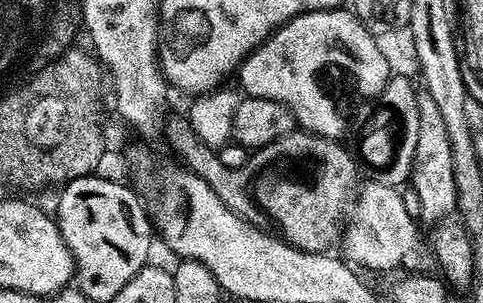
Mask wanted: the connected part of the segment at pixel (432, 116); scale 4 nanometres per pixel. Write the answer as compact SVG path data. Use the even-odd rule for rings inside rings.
M423 91L417 92L418 99L418 147L414 151L411 188L416 189L421 204L421 218L431 223L439 223L456 213L456 188L454 187L454 159L450 155L450 135L446 135L446 123L442 123L442 114L434 104L434 99Z

